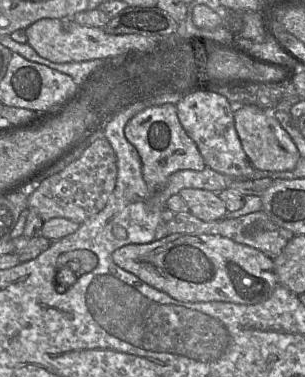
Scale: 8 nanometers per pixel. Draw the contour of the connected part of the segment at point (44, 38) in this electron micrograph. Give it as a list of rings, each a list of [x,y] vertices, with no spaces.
[[[44,18],[25,29],[27,44],[39,56],[53,63],[82,62],[95,59],[106,59],[129,49],[148,49],[158,41],[169,38],[162,36],[143,36],[138,34],[111,35],[103,28],[86,27],[75,23],[72,19]]]

